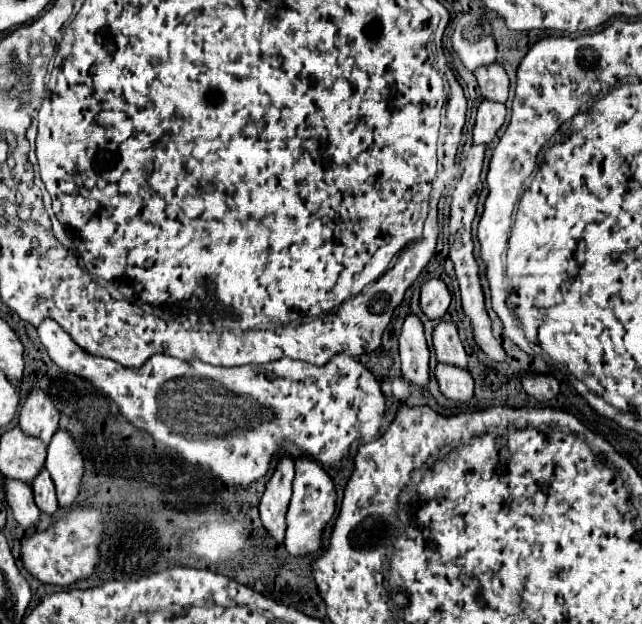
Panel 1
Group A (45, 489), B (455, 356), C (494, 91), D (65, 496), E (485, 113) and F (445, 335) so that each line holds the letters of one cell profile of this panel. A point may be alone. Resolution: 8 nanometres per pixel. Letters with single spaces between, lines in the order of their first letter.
A
B F
C
D
E

